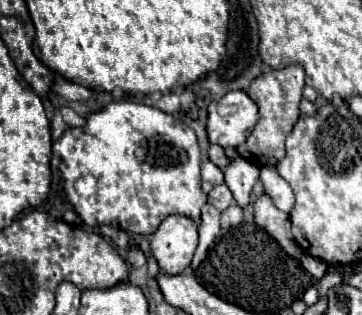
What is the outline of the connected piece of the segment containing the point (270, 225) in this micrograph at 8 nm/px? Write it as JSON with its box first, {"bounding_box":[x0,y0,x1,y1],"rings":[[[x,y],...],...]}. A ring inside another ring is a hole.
{"bounding_box":[253,195,303,259],"rings":[[[261,195],[253,207],[255,207],[255,223],[261,229],[265,229],[285,249],[285,253],[299,259],[303,255],[303,249],[295,243],[295,239],[291,235],[289,215],[277,211],[273,201],[269,201],[269,197],[265,197],[265,195]]]}

